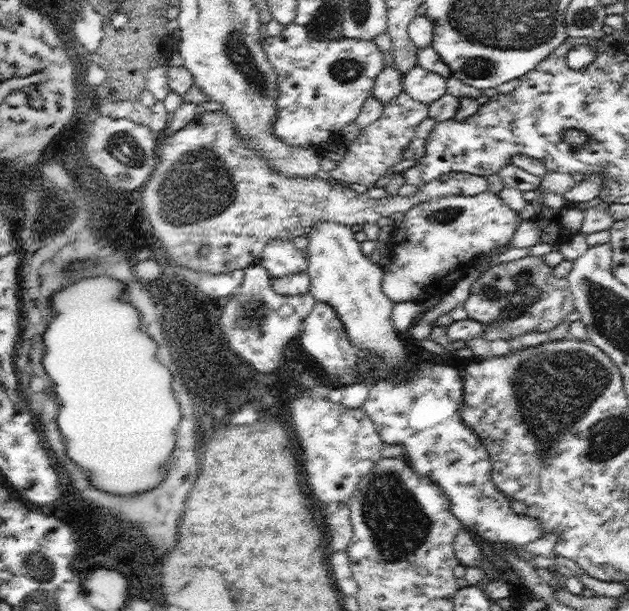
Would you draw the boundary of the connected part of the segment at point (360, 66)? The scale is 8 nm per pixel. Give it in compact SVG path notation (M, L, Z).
M286 25L280 35L264 37L262 47L266 59L272 63L272 71L278 77L278 119L276 119L276 135L288 145L308 147L318 155L324 153L328 143L340 143L340 129L354 121L360 113L360 107L370 97L374 79L384 67L382 51L370 39L340 39L340 41L310 41L306 37L306 29L302 25Z

